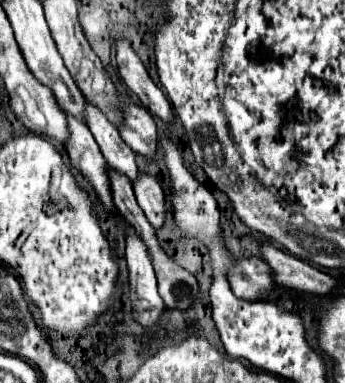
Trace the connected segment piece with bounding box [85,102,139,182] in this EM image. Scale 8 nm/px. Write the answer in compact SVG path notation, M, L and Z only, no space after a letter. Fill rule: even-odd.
M87 102L85 114L87 114L87 120L89 120L89 130L95 136L107 164L111 168L117 168L117 172L125 172L125 176L129 176L129 182L137 180L139 170L137 170L137 164L135 164L135 154L123 142L117 128L105 118L105 114L101 114L101 110L97 106L93 106L89 102Z

